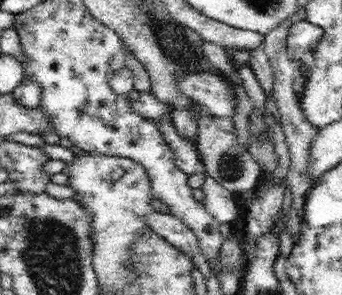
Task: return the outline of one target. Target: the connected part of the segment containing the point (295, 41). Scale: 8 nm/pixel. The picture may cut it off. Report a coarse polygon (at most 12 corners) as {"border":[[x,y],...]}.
{"border":[[302,20],[289,31],[295,62],[311,63],[324,29]]}

